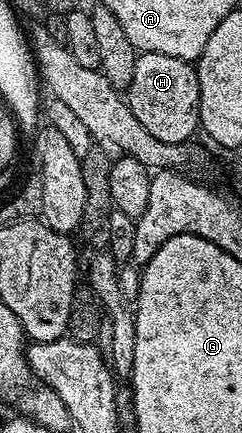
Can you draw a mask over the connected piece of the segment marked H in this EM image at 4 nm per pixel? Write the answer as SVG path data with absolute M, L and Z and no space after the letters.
M139 53L136 60L136 73L128 91L128 101L132 116L156 136L168 144L189 143L190 138L200 130L198 109L200 108L200 84L197 69L191 63L176 56Z

